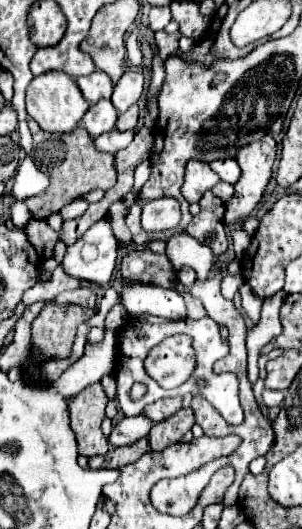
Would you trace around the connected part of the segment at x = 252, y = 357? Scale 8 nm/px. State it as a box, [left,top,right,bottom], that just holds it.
[246,290,286,384]

